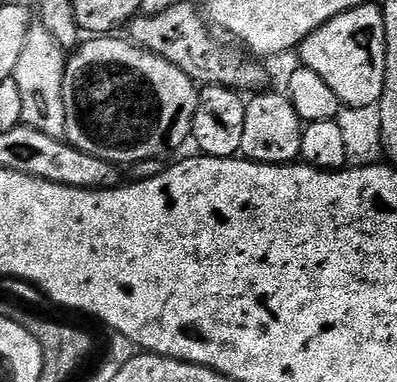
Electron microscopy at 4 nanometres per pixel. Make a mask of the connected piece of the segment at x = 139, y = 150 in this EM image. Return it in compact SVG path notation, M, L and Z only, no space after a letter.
M96 35L71 50L64 72L67 144L125 167L131 161L152 161L171 149L180 149L192 136L194 111L198 107L198 85L174 63L133 45L120 35Z

